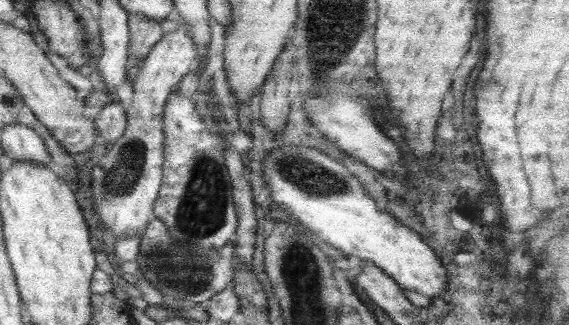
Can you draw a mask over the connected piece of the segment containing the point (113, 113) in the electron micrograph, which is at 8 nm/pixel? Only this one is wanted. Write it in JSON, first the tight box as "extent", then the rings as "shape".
{"extent":[93,100,126,146],"shape":[[[118,100],[103,104],[99,113],[94,114],[93,123],[100,141],[106,146],[112,144],[123,134],[126,115]]]}

